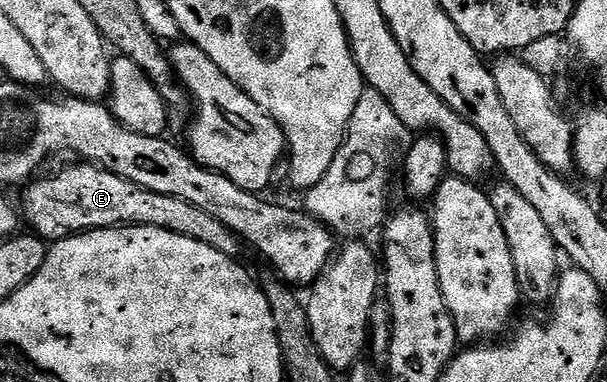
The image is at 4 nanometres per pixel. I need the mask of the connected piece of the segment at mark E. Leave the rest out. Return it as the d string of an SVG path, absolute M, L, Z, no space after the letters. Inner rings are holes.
M77 161L74 164L54 175L42 174L24 188L20 206L24 222L26 219L33 226L30 227L32 234L56 241L83 231L96 231L99 227L158 227L191 237L191 241L203 241L203 245L211 245L224 255L240 256L243 243L239 236L227 229L223 221L215 221L211 213L191 205L191 201L167 197L167 193L151 193L151 189L143 189L143 185L135 185L95 163Z

